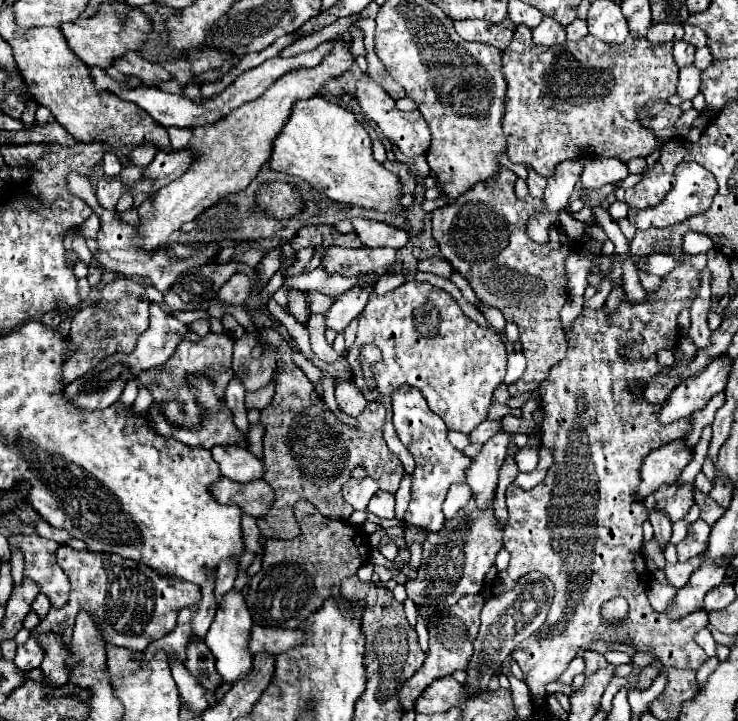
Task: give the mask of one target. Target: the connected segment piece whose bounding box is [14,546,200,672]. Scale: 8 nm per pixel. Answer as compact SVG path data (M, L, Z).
M60 546L58 548L58 564L70 578L70 600L62 608L50 608L48 616L36 626L36 630L30 634L30 640L18 648L14 666L18 670L32 670L38 668L44 656L42 646L38 644L38 634L56 630L62 632L64 636L64 646L72 640L72 626L74 618L80 612L80 608L88 610L94 618L98 628L108 628L110 624L110 634L104 634L106 642L120 642L122 638L122 648L130 650L146 650L146 646L154 640L160 640L164 634L170 634L176 626L178 612L184 606L200 602L200 588L192 586L192 582L180 582L180 578L160 578L154 570L148 570L142 562L132 562L124 560L116 554L98 554L98 552L78 552L70 546Z

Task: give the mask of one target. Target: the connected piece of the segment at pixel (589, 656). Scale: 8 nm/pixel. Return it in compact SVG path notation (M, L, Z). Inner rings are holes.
M584 652L584 660L586 660L586 676L592 674L592 670L600 670L600 666L606 666L606 658L598 652Z

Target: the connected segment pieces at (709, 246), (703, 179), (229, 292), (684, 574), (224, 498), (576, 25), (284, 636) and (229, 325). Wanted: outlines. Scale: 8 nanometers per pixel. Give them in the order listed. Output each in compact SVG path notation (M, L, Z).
M688 232L684 236L684 252L686 254L706 254L710 250L714 250L714 242L706 236L706 234L700 234L700 232Z
M682 162L676 166L674 170L676 174L676 186L666 194L666 198L654 206L654 208L644 208L644 210L634 210L628 208L628 220L638 228L638 230L648 230L652 226L672 226L678 222L684 222L686 218L706 212L712 204L712 196L716 194L718 186L716 186L716 178L712 176L712 172L708 172L704 166L696 164L696 162Z
M234 274L222 288L216 292L216 300L222 304L244 304L244 300L250 296L252 282L244 274Z
M660 552L660 554L658 554L654 560L656 560L656 564L658 564L660 568L664 568L664 570L666 570L668 582L670 582L674 588L682 588L682 586L686 586L686 582L688 582L688 578L692 576L692 572L700 568L702 556L696 556L696 558L688 560L688 562L676 562L676 564L668 564L668 562L664 560L664 556L662 556L662 552Z
M220 478L210 486L210 494L220 504L234 504L244 514L250 514L254 518L264 516L274 502L274 490L264 480L240 484L228 478Z
M578 18L566 28L566 38L568 40L582 40L586 34L588 34L586 22L584 20L578 20Z
M252 626L252 638L248 642L248 650L252 654L282 654L298 644L304 642L302 630L284 630L284 628L264 628L264 626Z
M225 314L221 320L224 332L235 338L240 338L242 334L246 333L246 329L241 326L234 317Z

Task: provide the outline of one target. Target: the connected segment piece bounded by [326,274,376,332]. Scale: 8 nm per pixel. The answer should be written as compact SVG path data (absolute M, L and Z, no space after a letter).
M364 274L360 278L360 282L364 282L364 286L352 286L348 292L344 292L340 298L334 300L334 304L330 306L328 314L326 314L326 326L342 332L356 316L362 314L368 296L372 294L374 286L376 286L376 276L374 274Z

